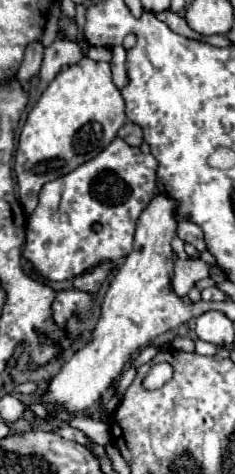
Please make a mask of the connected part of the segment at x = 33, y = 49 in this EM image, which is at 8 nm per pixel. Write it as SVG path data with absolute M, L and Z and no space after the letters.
M37 39L37 41L33 41L33 43L27 45L23 63L21 63L19 71L17 71L17 79L19 79L19 81L29 81L33 75L39 73L41 61L43 61L43 49L45 49L45 47L43 47L41 39Z

